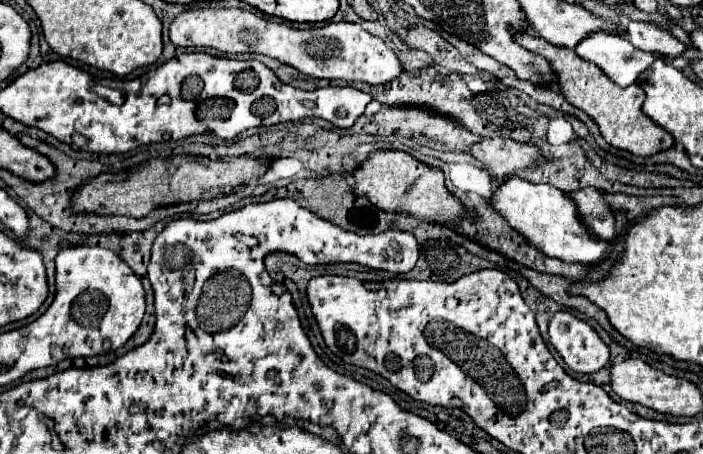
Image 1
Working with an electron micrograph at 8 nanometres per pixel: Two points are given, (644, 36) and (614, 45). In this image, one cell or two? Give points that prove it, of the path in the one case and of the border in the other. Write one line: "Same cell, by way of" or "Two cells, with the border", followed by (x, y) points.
Two cells, with the border (625, 35), (642, 52), (662, 55), (671, 59), (678, 58)

